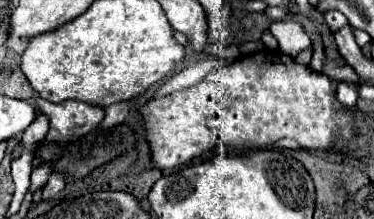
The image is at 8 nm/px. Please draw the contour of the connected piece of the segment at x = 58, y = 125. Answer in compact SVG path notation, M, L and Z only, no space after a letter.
M37 98L37 106L41 112L49 116L51 128L47 134L49 142L71 142L79 140L87 132L91 132L105 118L105 110L99 106L91 106L79 100L65 100L61 104L51 104Z

